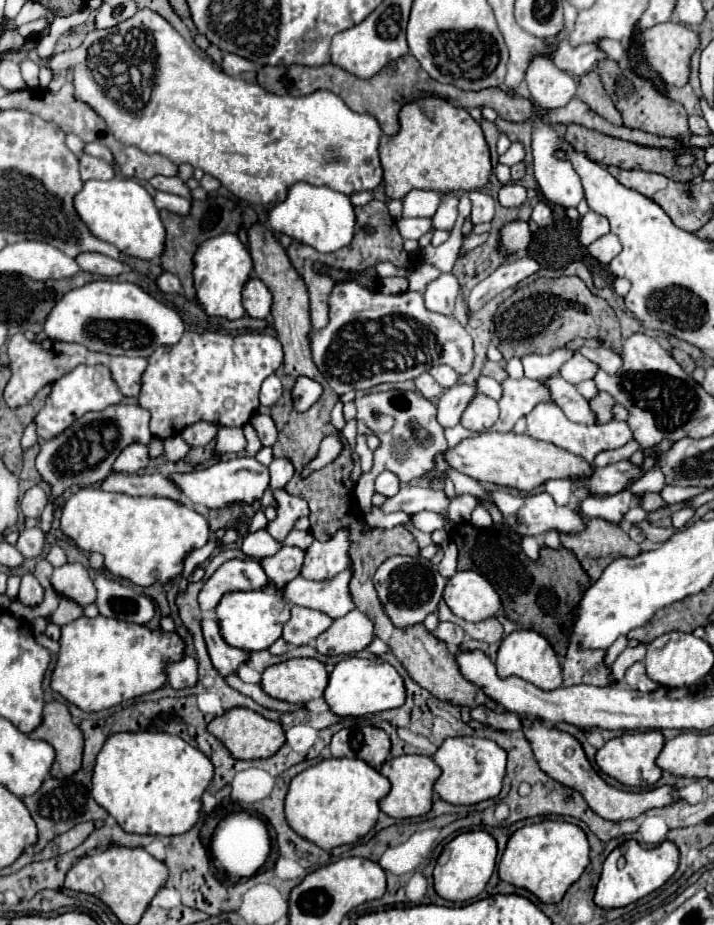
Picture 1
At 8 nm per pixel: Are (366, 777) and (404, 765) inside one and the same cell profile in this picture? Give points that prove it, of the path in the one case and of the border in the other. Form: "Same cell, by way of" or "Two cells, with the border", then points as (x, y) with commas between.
Two cells, with the border (378, 769), (391, 783), (391, 791), (379, 802), (381, 813)

